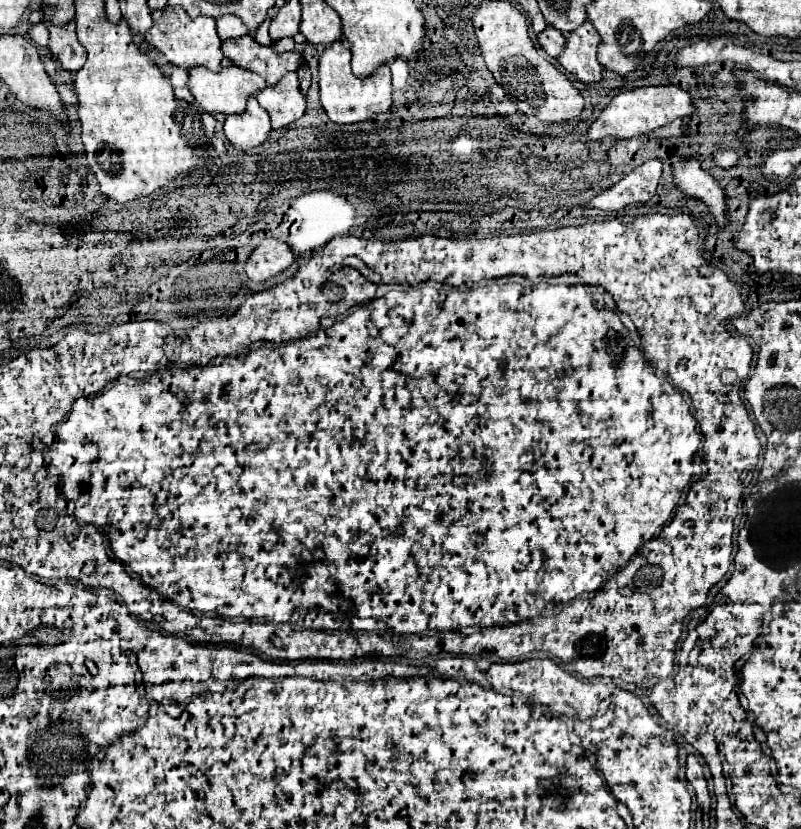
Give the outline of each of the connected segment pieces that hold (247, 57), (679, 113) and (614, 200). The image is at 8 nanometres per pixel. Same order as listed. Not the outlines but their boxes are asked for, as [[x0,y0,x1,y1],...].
[[223,36,303,86],[589,86,693,140],[589,160,663,210]]

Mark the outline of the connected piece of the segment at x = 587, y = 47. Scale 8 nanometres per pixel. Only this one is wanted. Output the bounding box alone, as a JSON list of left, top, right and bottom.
[559,22,603,84]

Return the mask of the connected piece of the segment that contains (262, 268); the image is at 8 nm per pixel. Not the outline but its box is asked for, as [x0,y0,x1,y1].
[245,238,295,282]

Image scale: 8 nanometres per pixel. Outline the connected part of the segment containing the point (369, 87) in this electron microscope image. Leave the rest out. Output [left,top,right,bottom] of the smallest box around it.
[319,40,391,124]

